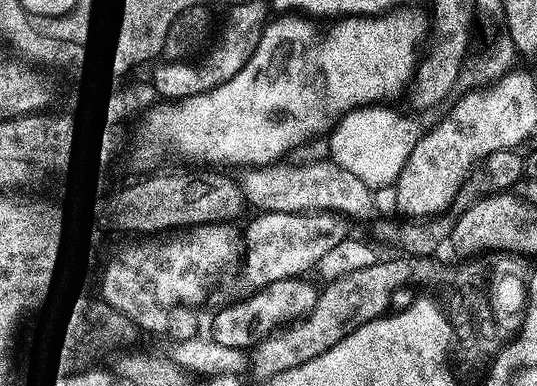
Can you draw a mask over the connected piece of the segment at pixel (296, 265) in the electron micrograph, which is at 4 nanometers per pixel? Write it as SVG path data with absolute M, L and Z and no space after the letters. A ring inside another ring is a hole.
M266 211L257 216L248 227L248 235L254 239L254 257L246 254L240 272L233 279L219 280L218 291L220 287L224 301L246 299L266 285L274 285L274 281L307 276L311 267L312 270L319 268L322 257L334 245L342 245L350 237L349 220L335 211L302 211L298 215Z

